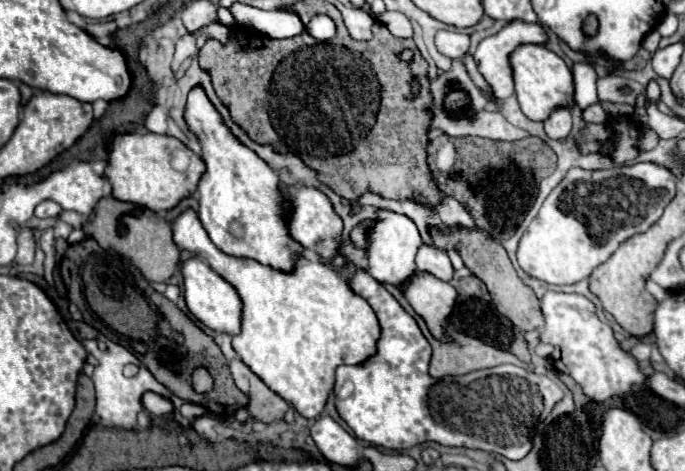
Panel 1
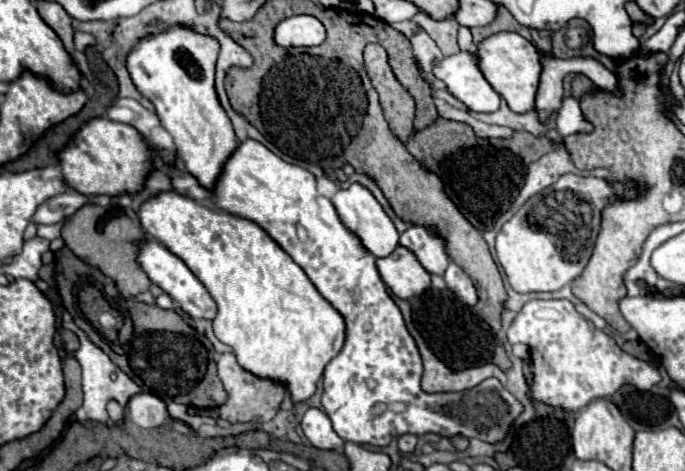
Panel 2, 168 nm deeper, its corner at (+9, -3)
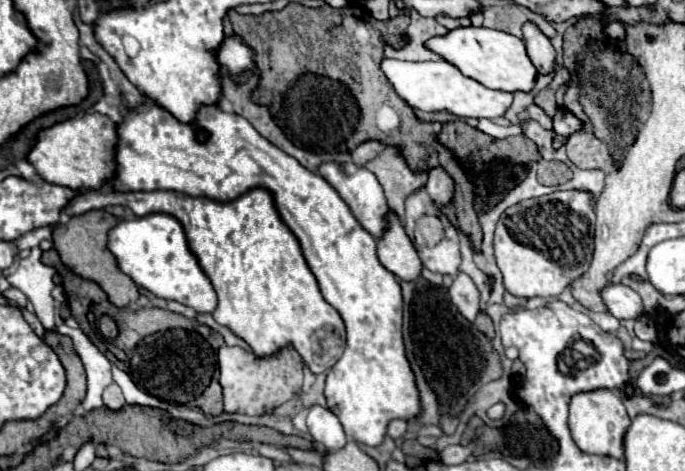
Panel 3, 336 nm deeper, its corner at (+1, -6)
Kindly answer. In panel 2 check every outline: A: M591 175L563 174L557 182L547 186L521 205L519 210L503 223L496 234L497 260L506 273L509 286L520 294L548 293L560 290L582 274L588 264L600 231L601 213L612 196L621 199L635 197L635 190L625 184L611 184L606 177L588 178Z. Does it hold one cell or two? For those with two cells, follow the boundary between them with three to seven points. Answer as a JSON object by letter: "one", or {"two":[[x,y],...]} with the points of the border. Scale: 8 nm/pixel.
{"A":"one"}

